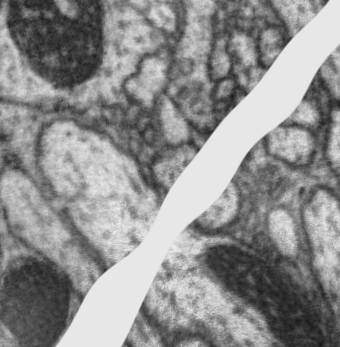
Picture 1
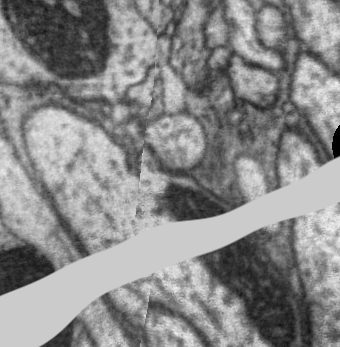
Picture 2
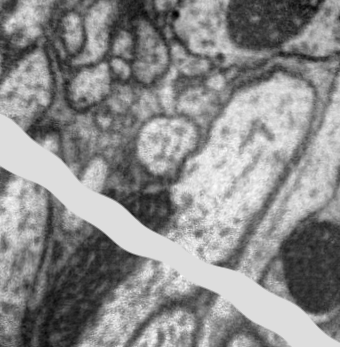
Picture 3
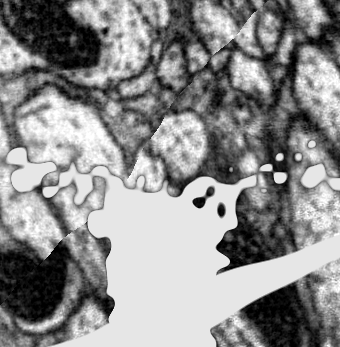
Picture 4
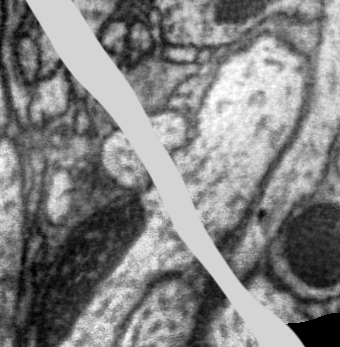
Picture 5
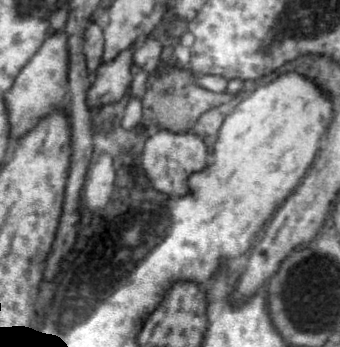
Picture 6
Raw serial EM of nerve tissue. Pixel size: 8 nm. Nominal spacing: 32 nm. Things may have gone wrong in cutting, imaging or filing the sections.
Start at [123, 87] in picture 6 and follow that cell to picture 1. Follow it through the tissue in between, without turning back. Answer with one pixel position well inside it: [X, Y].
[292, 143]

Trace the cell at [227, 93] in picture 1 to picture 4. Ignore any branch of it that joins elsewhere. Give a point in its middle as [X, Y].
[218, 61]

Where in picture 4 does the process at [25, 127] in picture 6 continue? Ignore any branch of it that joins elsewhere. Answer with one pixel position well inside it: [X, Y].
[320, 89]

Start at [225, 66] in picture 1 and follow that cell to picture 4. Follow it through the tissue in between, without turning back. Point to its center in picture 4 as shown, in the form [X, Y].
[197, 57]

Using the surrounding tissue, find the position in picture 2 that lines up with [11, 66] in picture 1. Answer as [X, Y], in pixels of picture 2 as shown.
[3, 49]

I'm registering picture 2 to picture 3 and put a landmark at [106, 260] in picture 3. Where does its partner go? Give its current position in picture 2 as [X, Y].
[233, 259]

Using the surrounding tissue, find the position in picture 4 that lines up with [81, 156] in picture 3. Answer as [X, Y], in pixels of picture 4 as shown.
[266, 157]

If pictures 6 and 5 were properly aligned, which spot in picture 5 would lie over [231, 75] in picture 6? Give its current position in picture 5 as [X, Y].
[203, 43]

